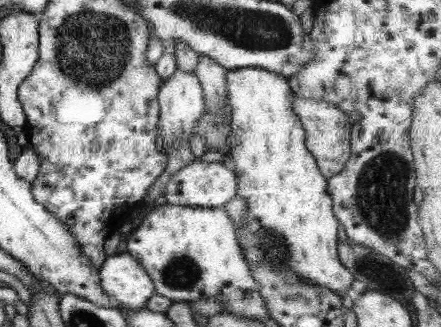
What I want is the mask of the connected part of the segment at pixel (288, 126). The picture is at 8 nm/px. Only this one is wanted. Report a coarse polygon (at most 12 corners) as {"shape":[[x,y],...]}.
{"shape":[[228,70],[250,265],[342,298],[340,222],[289,80]]}

